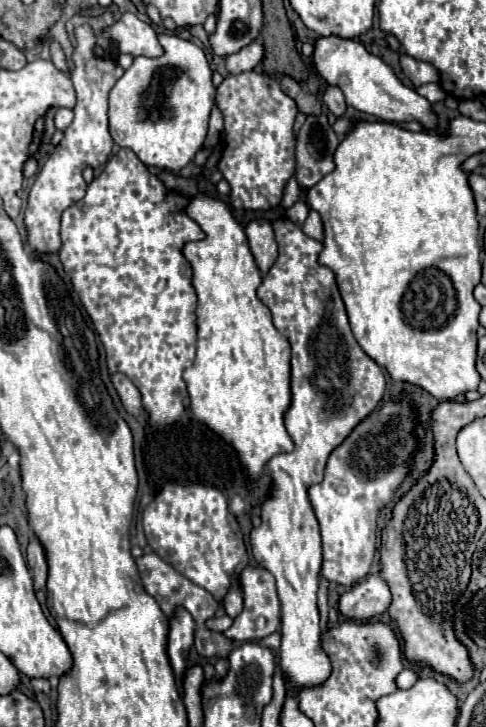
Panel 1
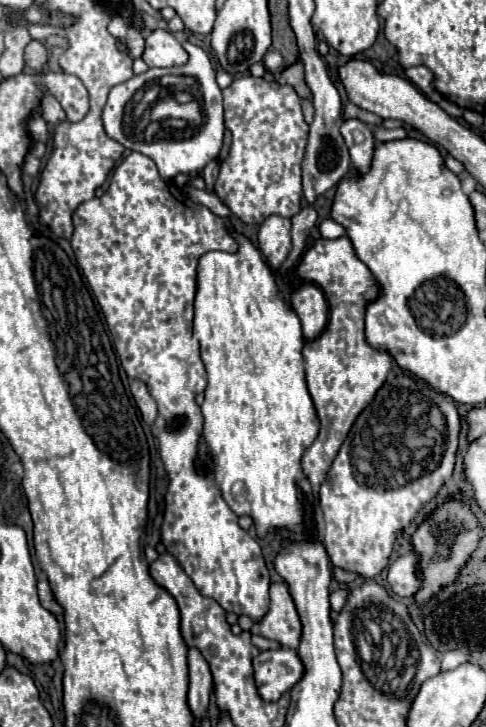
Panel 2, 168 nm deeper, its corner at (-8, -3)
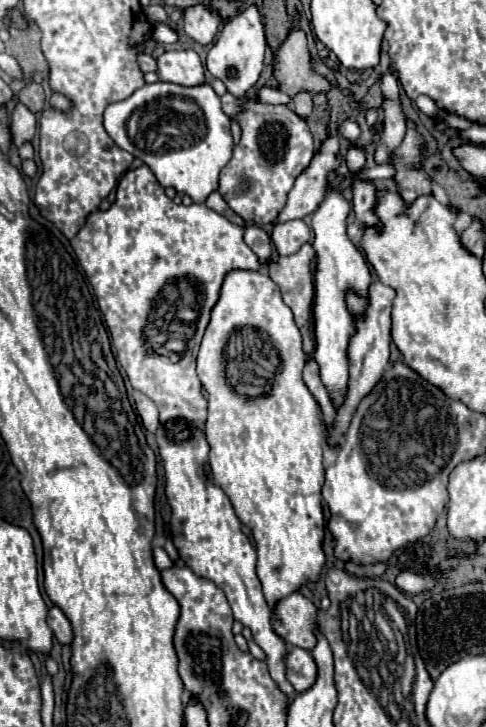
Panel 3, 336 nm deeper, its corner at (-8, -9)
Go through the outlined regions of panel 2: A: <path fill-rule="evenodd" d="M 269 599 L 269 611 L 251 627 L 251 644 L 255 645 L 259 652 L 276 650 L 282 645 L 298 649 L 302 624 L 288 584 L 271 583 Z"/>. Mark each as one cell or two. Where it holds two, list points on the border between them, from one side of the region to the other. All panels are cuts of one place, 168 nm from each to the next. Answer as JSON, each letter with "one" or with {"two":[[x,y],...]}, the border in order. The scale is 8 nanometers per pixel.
{"A":{"two":[[250,634],[254,633],[268,639],[275,639],[281,645]]}}

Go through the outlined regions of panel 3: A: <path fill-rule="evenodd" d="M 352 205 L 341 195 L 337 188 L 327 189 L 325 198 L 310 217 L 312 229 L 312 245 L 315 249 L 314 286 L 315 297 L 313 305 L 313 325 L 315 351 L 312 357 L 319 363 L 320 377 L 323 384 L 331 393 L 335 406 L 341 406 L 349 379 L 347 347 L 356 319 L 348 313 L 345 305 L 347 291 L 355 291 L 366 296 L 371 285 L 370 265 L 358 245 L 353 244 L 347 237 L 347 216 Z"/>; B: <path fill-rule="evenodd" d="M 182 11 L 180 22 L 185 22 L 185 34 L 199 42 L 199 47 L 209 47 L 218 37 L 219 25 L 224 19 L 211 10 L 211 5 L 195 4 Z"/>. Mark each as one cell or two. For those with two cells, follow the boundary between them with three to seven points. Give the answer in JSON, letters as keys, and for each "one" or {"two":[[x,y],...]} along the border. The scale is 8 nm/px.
{"A":"one","B":"one"}

